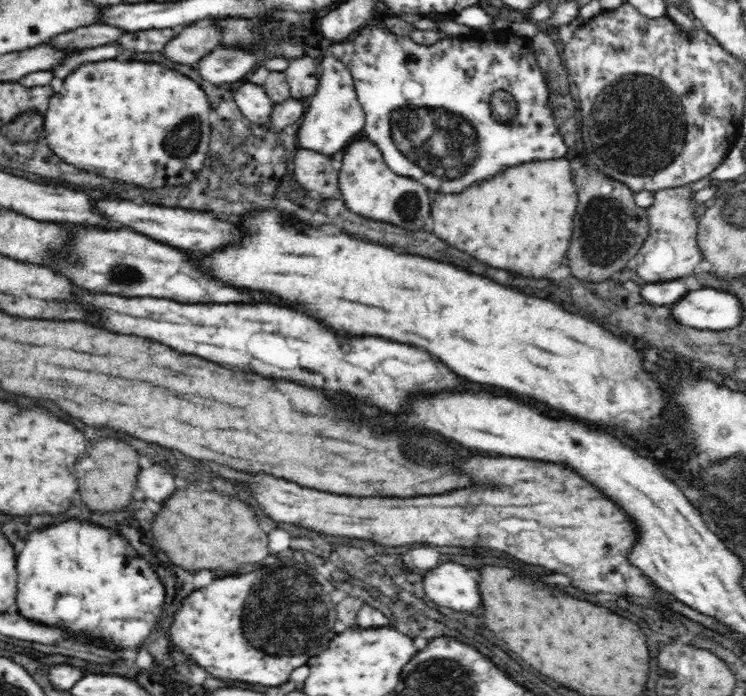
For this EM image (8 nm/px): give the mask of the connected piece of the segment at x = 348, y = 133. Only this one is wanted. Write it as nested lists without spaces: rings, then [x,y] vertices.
[[[334,55],[325,56],[322,61],[322,74],[316,92],[306,102],[302,124],[293,138],[300,149],[319,152],[332,157],[336,152],[345,150],[356,139],[364,138],[366,115],[357,97],[354,79],[350,69]]]

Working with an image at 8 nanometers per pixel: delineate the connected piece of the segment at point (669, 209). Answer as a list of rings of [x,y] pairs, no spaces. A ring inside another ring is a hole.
[[[689,186],[667,188],[654,191],[654,201],[646,209],[649,235],[644,239],[643,246],[636,256],[638,260],[638,276],[646,282],[660,282],[660,280],[676,280],[680,276],[692,274],[696,266],[703,260],[703,256],[697,248],[696,235],[698,226],[698,214],[706,205],[695,204],[691,200],[694,194]],[[690,258],[690,266],[684,264],[684,260]]]

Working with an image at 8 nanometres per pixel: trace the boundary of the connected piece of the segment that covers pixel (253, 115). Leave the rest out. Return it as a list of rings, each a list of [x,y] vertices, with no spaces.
[[[242,84],[240,88],[234,88],[234,102],[240,112],[246,117],[269,130],[269,116],[275,105],[262,86],[259,84]]]

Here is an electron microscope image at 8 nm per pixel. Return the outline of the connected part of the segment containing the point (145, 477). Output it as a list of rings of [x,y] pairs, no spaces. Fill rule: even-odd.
[[[152,466],[152,468],[144,468],[140,470],[138,476],[138,486],[140,490],[146,494],[146,498],[162,504],[166,502],[174,492],[176,492],[176,484],[174,484],[174,476],[170,476],[162,466]]]

